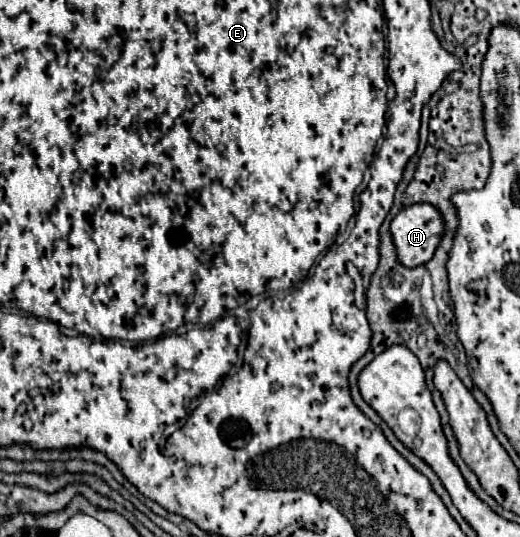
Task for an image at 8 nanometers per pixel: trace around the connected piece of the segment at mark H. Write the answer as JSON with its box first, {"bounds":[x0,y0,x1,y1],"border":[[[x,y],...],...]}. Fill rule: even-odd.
{"bounds":[389,203,443,267],"border":[[[429,203],[403,207],[389,229],[397,261],[403,267],[425,265],[441,241],[441,227],[443,219],[435,207],[429,207]]]}

